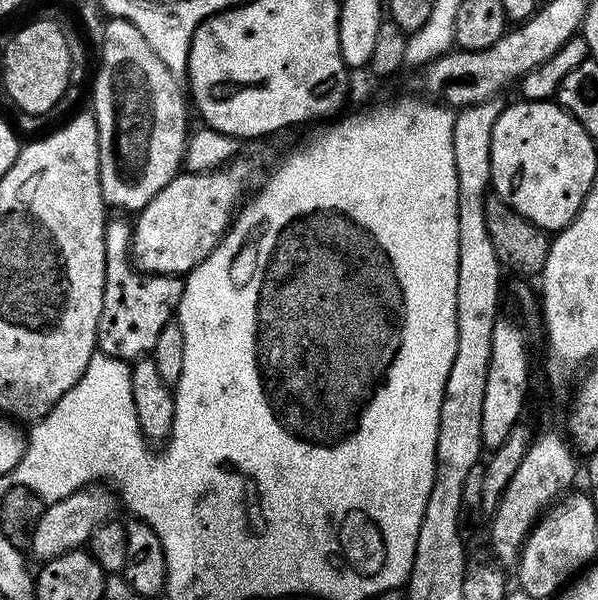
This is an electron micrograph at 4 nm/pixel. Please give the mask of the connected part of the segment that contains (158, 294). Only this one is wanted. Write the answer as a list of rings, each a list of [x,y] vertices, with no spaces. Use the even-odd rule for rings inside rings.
[[[113,251],[106,258],[106,278],[102,290],[102,314],[98,318],[96,346],[99,351],[125,362],[147,357],[162,334],[162,326],[177,315],[184,293],[180,276],[155,276],[142,272],[132,262],[131,255]]]

